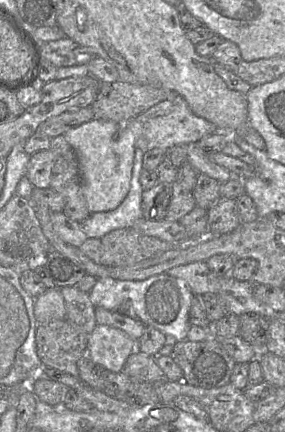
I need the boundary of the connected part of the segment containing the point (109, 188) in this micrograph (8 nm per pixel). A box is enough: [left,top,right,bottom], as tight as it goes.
[64,119,136,214]

